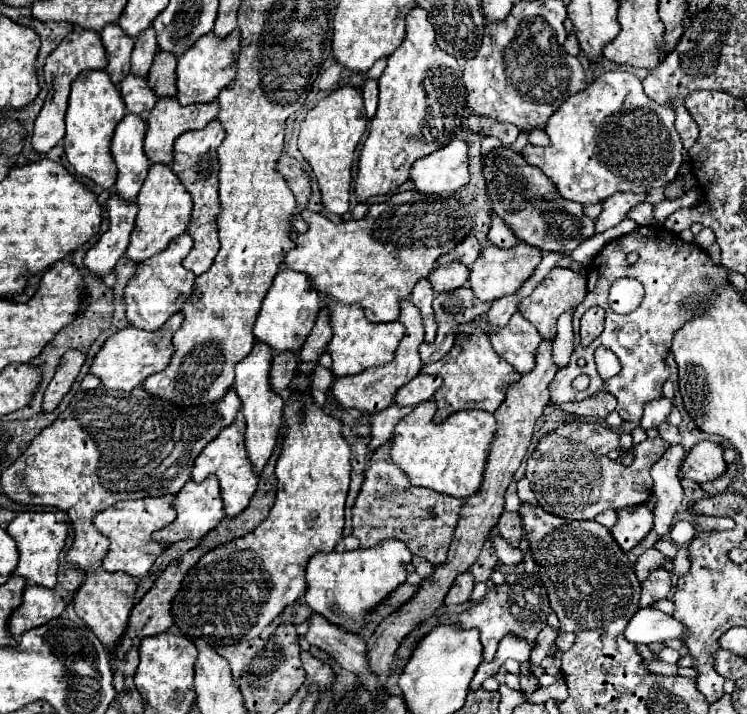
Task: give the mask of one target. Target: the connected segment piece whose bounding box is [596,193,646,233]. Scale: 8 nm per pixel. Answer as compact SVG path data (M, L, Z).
M616 193L616 195L608 197L602 205L600 217L596 219L596 233L602 233L602 231L618 225L626 217L626 213L644 199L646 199L644 193Z

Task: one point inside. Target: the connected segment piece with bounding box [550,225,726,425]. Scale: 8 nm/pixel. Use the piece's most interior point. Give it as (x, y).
(671, 271)

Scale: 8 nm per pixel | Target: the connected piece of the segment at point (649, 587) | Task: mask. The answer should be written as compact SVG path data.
M656 569L650 577L642 583L642 597L640 607L652 607L656 601L666 599L670 591L670 573L666 569Z

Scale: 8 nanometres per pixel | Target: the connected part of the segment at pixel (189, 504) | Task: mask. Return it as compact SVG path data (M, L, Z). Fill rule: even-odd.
M208 475L204 479L204 483L196 485L192 481L188 481L180 493L176 495L176 499L173 502L173 508L176 509L178 517L166 525L164 529L156 531L152 535L154 541L166 541L166 543L178 543L178 541L198 541L202 539L210 529L214 529L218 525L218 521L224 517L224 509L222 509L222 497L220 497L220 487L218 487L218 481L214 475Z

